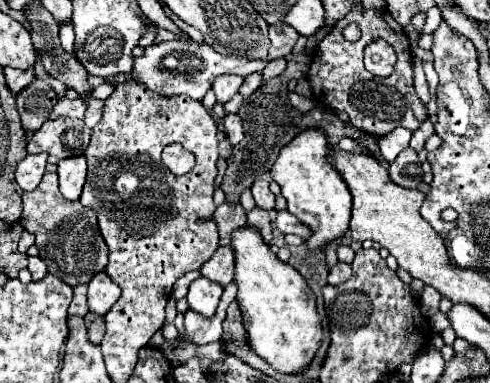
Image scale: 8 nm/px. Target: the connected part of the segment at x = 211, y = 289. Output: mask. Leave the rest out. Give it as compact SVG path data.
M199 277L191 283L189 293L187 293L189 309L203 315L203 317L213 317L213 313L219 305L221 293L223 293L223 287L219 283L209 281L205 277Z

